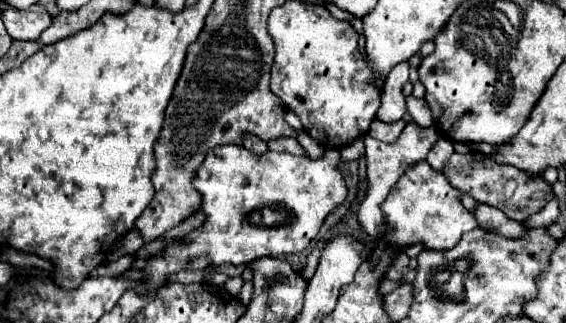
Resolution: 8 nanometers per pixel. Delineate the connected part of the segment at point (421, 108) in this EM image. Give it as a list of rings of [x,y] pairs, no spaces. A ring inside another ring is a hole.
[[[407,96],[407,112],[411,114],[411,118],[421,124],[421,126],[433,126],[433,118],[431,118],[431,110],[429,104],[423,98],[415,98],[415,96]]]

